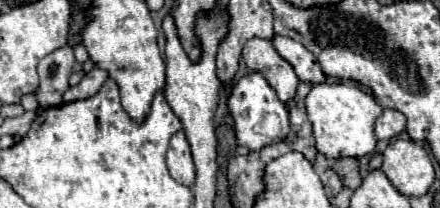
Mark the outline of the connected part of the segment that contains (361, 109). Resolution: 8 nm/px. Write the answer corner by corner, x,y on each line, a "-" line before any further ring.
339,81
339,83
313,85
313,89
305,99
305,109
313,125
317,151
321,155
329,159
339,159
339,157
363,157
373,153
377,145
373,125
375,125
375,119
383,113
383,109
357,83

